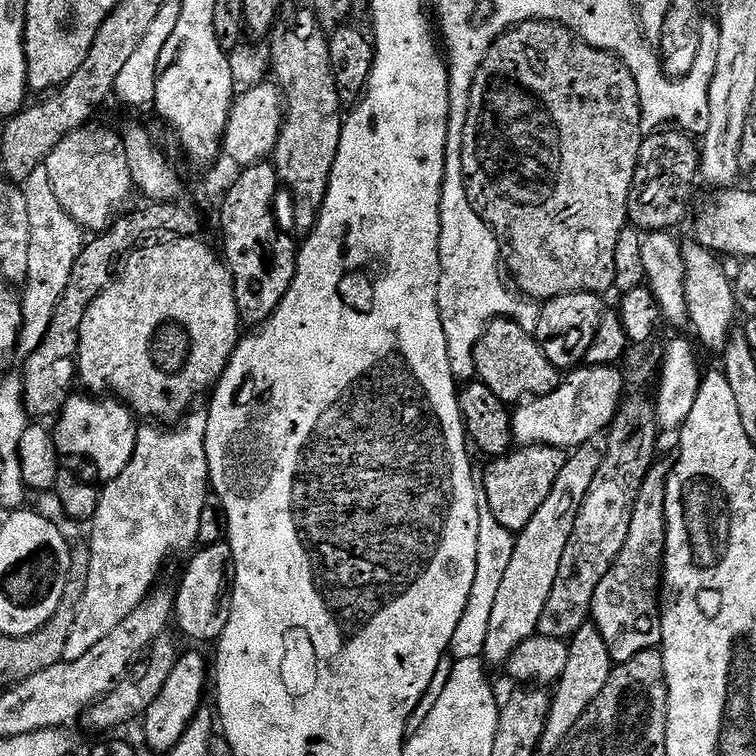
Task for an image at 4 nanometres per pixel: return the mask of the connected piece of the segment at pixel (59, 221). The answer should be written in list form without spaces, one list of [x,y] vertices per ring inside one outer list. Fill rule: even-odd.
[[[39,164],[30,174],[30,178],[22,181],[26,210],[30,217],[30,266],[28,279],[23,281],[22,322],[20,332],[16,335],[17,361],[23,362],[42,346],[46,338],[46,330],[50,330],[50,318],[54,318],[58,302],[62,298],[62,290],[66,290],[66,282],[70,282],[70,270],[74,270],[74,262],[78,262],[78,254],[82,254],[86,243],[86,233],[80,224],[62,210],[58,198],[54,198],[54,186],[50,186],[50,170]]]

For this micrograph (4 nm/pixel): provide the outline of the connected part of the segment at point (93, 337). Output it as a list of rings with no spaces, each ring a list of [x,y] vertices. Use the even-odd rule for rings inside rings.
[[[164,238],[159,242],[152,242],[145,247],[138,248],[131,253],[127,257],[126,263],[128,265],[125,266],[124,273],[122,273],[122,268],[119,275],[113,279],[111,286],[102,294],[98,294],[98,298],[94,298],[94,302],[90,302],[90,306],[82,318],[80,341],[76,351],[76,371],[79,383],[81,385],[84,383],[89,388],[85,388],[89,393],[111,394],[115,399],[127,404],[137,417],[143,418],[145,416],[148,419],[145,421],[159,422],[164,426],[175,425],[195,405],[192,403],[203,392],[205,394],[211,393],[217,382],[222,378],[237,344],[242,339],[242,325],[236,299],[234,298],[232,273],[228,271],[227,263],[217,253],[216,256],[200,241],[200,238]]]

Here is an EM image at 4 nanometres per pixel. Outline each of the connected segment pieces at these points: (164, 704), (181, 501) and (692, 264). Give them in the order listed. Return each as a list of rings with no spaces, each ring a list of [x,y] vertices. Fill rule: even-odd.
[[[188,652],[179,657],[170,670],[170,678],[166,678],[166,686],[158,693],[158,698],[150,702],[142,717],[144,724],[144,744],[152,752],[167,754],[172,747],[186,734],[192,719],[201,711],[204,691],[210,688],[210,664],[196,652]]]
[[[204,410],[196,411],[189,411],[175,430],[164,426],[141,427],[136,434],[134,458],[130,458],[130,466],[126,466],[118,478],[103,485],[98,510],[90,521],[92,541],[86,544],[92,552],[90,578],[74,618],[74,630],[70,630],[70,639],[66,641],[64,660],[82,658],[90,646],[102,642],[102,638],[106,638],[106,634],[110,634],[110,630],[114,630],[114,626],[127,618],[147,598],[148,593],[157,587],[156,579],[164,568],[164,559],[171,552],[180,552],[197,543],[198,521],[202,519],[202,506],[206,506],[206,498],[210,494],[210,481],[204,441],[208,414]]]
[[[695,242],[681,247],[686,270],[686,302],[688,303],[688,324],[696,331],[700,344],[716,354],[723,353],[738,317],[736,290],[730,279],[730,272],[723,268],[721,257],[710,249]]]

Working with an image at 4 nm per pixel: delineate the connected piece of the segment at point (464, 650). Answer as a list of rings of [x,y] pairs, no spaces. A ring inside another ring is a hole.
[[[481,503],[480,525],[478,526],[478,570],[474,578],[474,586],[470,590],[470,598],[466,602],[466,610],[462,614],[462,622],[454,629],[454,638],[450,638],[448,652],[453,657],[479,656],[483,657],[483,646],[486,634],[489,633],[490,616],[493,613],[494,601],[501,589],[502,578],[509,569],[510,560],[514,555],[517,537],[510,530],[502,527],[494,518],[490,506]]]

